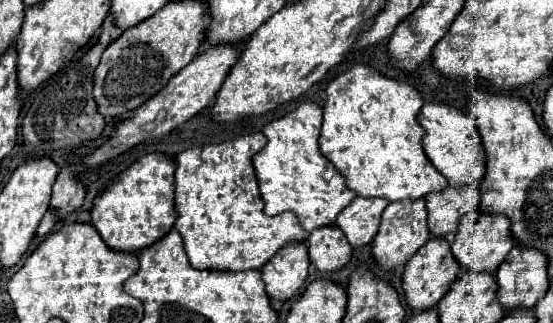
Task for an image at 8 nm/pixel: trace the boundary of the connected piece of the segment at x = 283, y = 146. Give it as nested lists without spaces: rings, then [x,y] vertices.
[[[304,102],[296,110],[288,112],[280,120],[272,120],[262,128],[268,144],[254,156],[256,178],[260,186],[260,196],[264,200],[264,210],[268,216],[292,210],[306,232],[318,226],[334,224],[338,212],[350,204],[356,196],[346,186],[346,180],[338,170],[324,158],[318,148],[318,134],[322,122],[322,106],[316,102]]]

